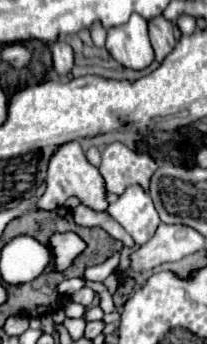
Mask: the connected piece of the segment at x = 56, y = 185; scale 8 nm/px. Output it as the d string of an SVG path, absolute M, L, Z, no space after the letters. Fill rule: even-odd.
M73 140L71 144L63 144L63 148L59 148L55 152L55 156L51 158L49 164L49 172L47 172L47 186L45 186L45 194L41 196L41 200L37 202L37 208L43 210L53 210L55 206L65 204L67 198L79 198L79 202L95 212L107 212L107 190L105 190L105 180L101 178L99 170L87 162L81 146L77 140Z

